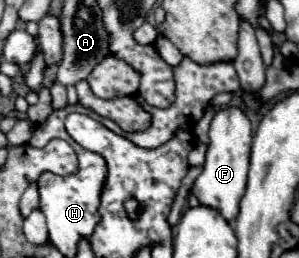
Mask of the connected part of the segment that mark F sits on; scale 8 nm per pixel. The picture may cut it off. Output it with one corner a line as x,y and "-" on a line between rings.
238,106
222,108
214,114
208,136
210,136
210,142
206,150
206,162
202,166
202,174
196,178
192,186
192,194
200,200
200,204
218,208
222,216
228,222
232,222
238,216
238,204
246,190
248,158
250,158
250,144
252,144
250,120

